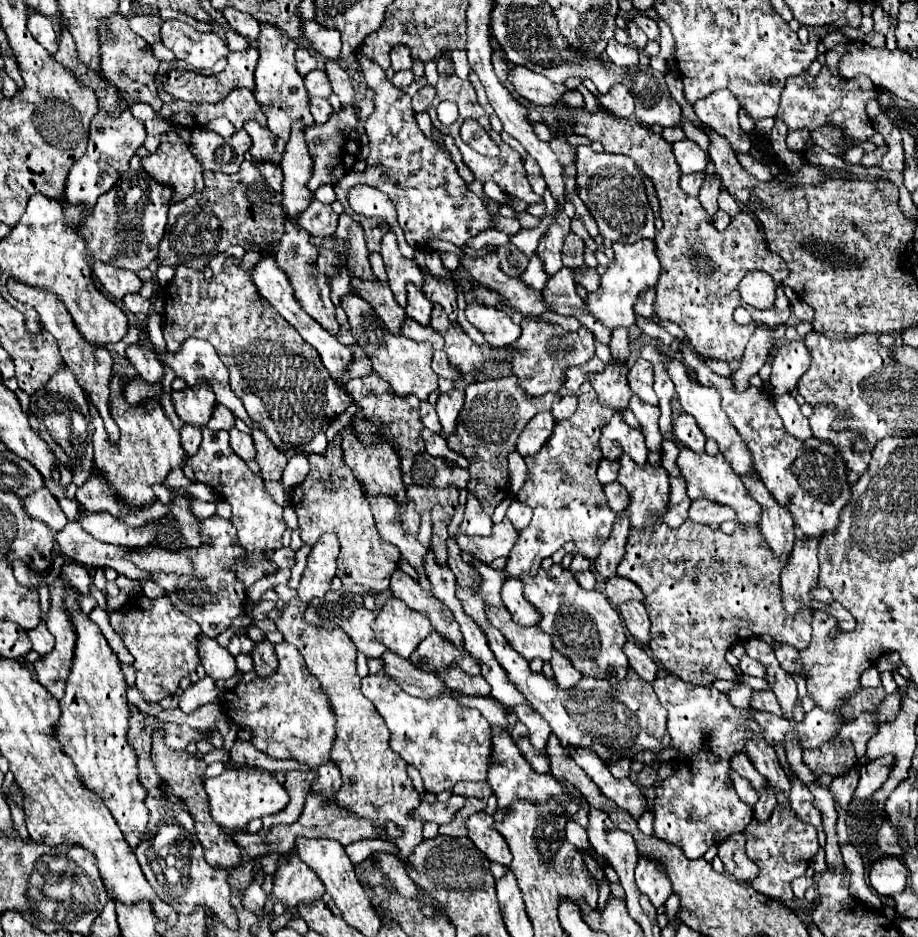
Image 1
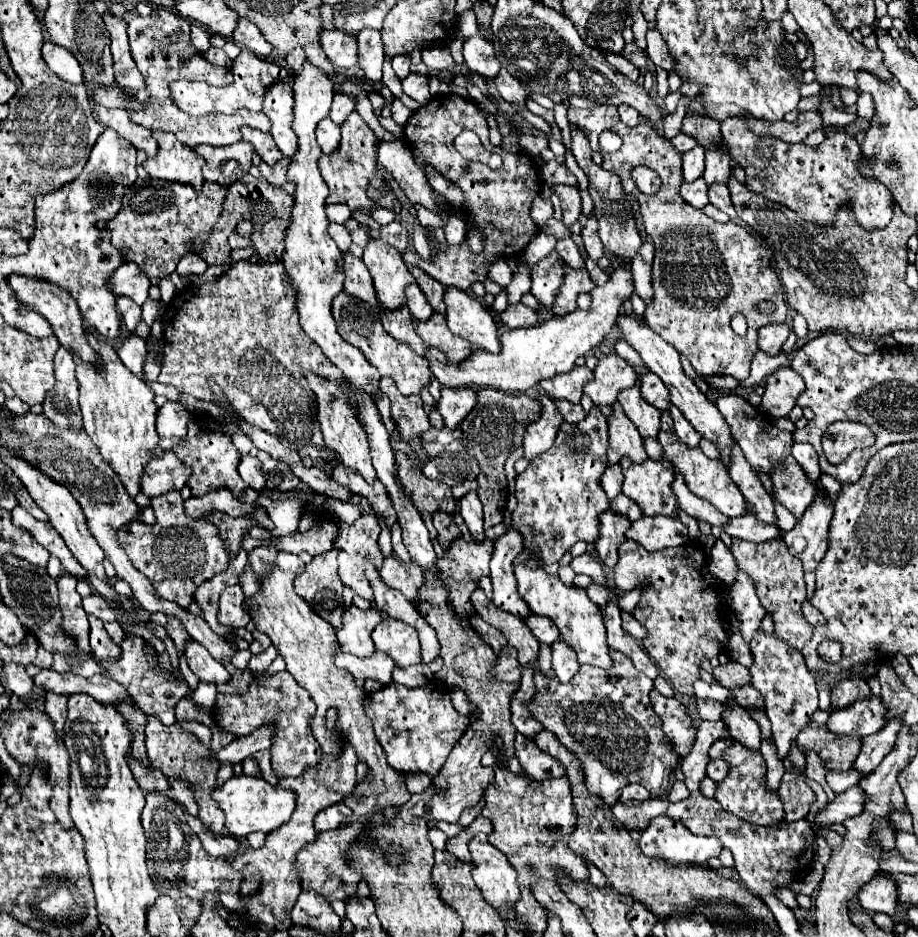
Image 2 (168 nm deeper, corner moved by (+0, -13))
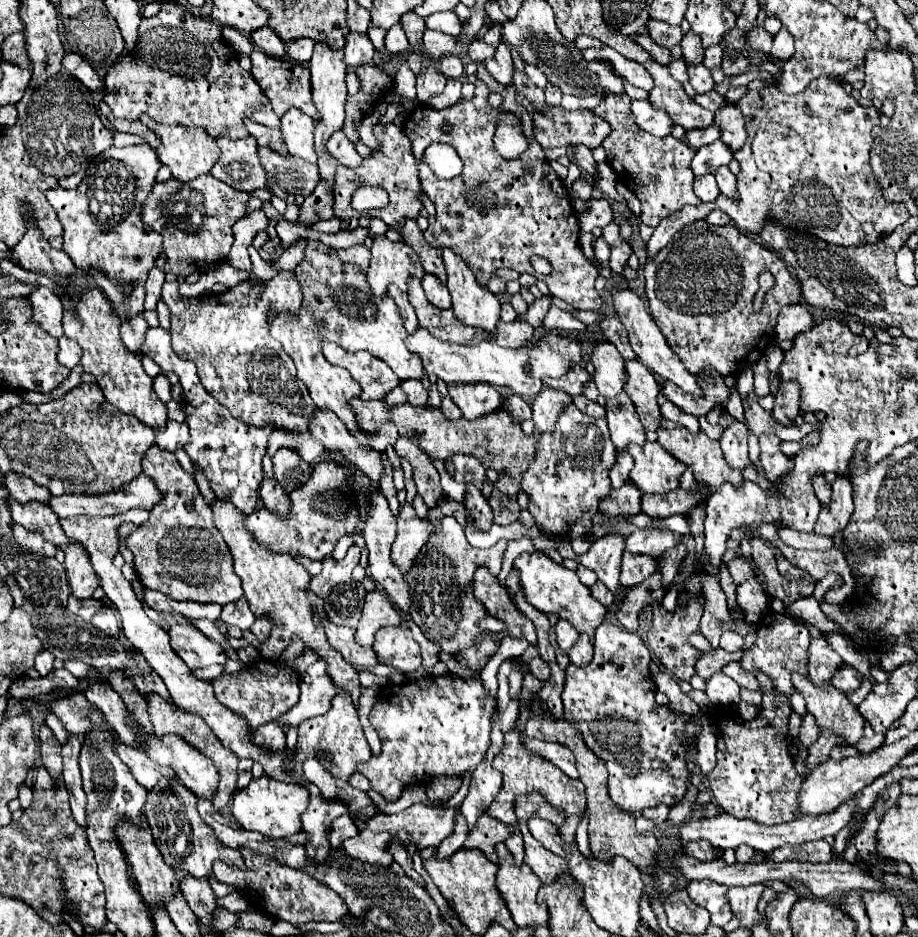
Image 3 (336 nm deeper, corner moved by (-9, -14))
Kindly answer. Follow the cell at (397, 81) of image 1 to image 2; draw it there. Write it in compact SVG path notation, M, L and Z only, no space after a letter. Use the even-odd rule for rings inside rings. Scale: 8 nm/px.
M407 75L401 85L403 91L415 99L421 105L427 105L427 101L431 101L431 93L429 93L429 83L427 83L429 75Z

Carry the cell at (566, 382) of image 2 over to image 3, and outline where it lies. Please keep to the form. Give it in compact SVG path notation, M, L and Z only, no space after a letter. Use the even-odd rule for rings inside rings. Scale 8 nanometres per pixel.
M574 366L572 372L568 372L564 378L558 378L558 380L548 378L548 380L544 380L544 384L548 388L554 388L554 390L564 390L570 396L580 396L584 392L584 386L586 386L586 382L590 378L592 376L586 372L584 366Z

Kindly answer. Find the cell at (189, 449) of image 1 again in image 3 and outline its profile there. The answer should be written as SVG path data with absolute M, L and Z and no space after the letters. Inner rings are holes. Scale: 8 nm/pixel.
M144 472L140 478L122 486L118 492L108 492L100 496L52 496L50 508L58 516L78 516L78 514L98 514L112 516L128 512L130 508L148 508L152 510L164 494L158 490L156 482Z

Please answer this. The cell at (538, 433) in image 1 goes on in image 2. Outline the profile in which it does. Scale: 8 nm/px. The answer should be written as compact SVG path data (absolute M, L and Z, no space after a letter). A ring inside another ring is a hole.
M537 395L533 397L541 405L541 415L537 421L527 425L523 447L525 447L525 457L533 459L535 455L547 451L557 435L559 423L563 423L563 415L557 411L555 399L549 395Z

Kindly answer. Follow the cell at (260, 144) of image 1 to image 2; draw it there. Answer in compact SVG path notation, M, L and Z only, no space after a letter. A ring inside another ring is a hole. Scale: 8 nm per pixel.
M241 127L241 133L243 133L243 139L255 147L255 151L261 155L265 163L275 165L277 161L283 159L283 153L277 149L271 133L263 133L263 131L249 129L249 127Z

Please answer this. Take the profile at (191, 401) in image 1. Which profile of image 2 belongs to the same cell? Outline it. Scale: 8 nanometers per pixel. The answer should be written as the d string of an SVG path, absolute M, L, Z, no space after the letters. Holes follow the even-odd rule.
M167 403L159 409L157 415L157 433L159 447L173 449L187 435L187 421L191 419L189 411L181 403Z

